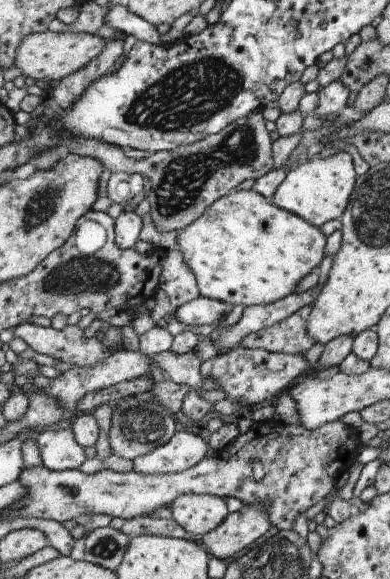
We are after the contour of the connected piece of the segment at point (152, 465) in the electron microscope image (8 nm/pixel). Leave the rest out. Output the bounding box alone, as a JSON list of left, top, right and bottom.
[133,431,208,475]

